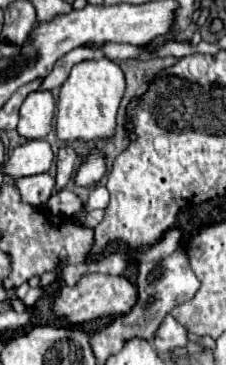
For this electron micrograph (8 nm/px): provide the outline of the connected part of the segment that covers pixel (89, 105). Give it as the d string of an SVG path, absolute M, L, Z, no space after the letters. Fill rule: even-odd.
M108 57L76 63L70 77L60 87L56 133L62 141L100 141L108 139L114 131L116 111L124 95L124 73Z

